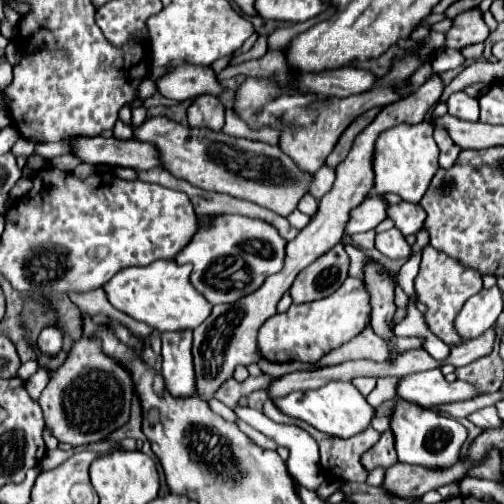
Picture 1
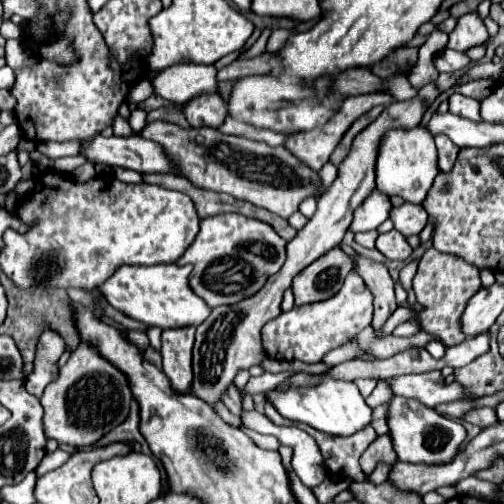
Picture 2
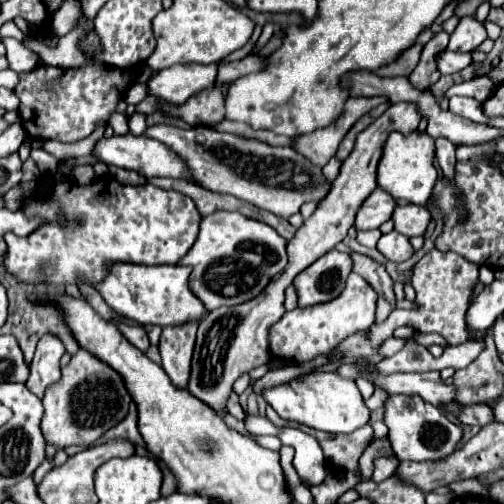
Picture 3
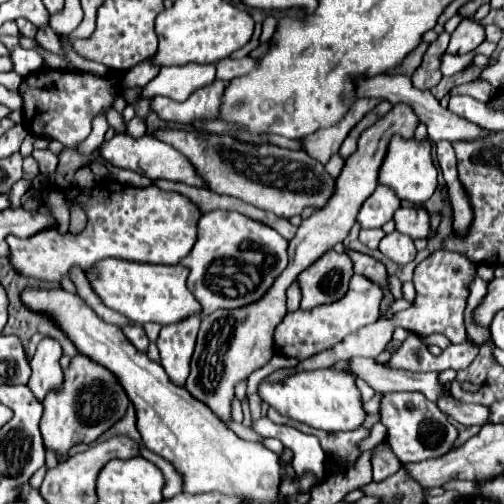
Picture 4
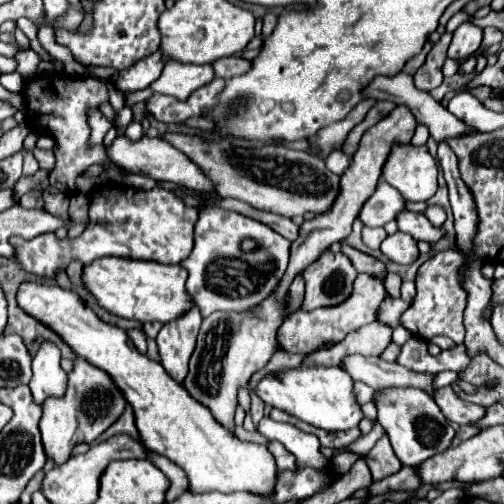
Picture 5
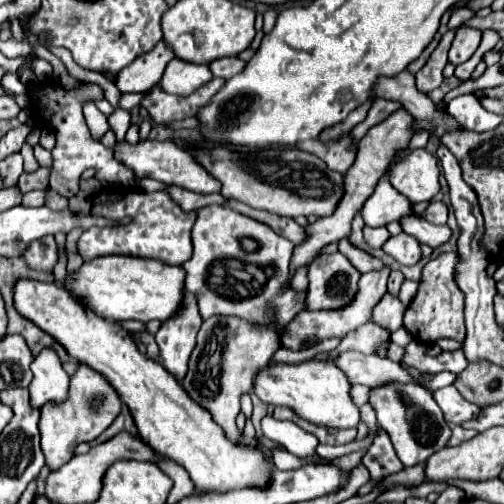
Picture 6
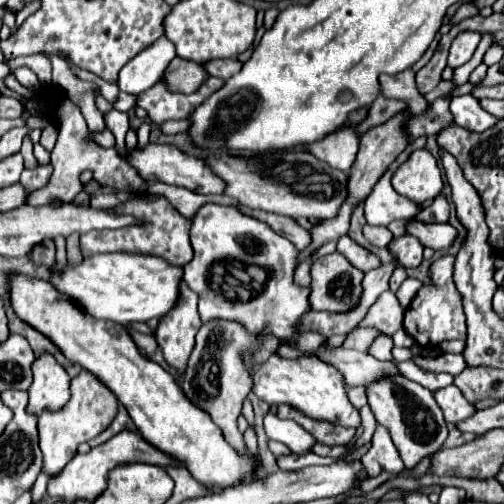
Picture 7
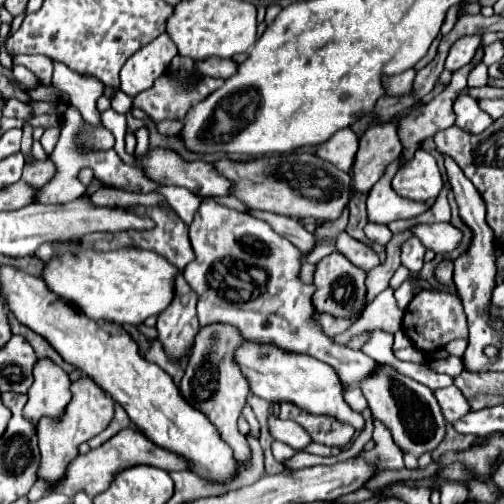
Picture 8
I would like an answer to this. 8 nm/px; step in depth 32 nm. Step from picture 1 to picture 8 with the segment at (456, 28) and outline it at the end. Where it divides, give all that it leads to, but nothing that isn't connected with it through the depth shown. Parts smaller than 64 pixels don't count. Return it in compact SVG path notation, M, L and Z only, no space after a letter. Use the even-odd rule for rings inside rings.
M460 36L450 48L450 54L446 58L446 68L454 72L456 68L462 68L464 64L468 64L468 60L472 60L478 44L480 44L480 36Z

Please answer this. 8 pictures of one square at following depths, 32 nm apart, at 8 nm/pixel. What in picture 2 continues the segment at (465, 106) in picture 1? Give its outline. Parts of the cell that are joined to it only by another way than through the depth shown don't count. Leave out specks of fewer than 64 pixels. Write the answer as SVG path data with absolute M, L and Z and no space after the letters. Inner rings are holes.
M462 94L450 96L450 112L462 118L468 118L472 122L480 122L480 102L476 98L468 98Z

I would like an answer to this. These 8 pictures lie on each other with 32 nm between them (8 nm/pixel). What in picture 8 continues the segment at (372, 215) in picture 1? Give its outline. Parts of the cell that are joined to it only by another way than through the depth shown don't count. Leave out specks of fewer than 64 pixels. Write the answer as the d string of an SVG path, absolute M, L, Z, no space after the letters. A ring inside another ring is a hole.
M400 160L390 164L386 168L384 176L372 186L368 200L366 200L368 222L390 224L392 220L400 220L400 218L414 218L428 208L428 204L424 204L424 202L414 202L414 200L402 198L392 190L390 180L396 174L398 164L400 164Z

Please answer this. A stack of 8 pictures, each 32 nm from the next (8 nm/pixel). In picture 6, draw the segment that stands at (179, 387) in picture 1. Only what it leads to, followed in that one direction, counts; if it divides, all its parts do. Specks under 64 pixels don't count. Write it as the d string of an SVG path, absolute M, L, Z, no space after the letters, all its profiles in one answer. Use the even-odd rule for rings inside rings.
M186 292L184 308L172 320L166 320L156 334L162 366L178 382L186 376L188 358L194 350L200 324L202 324L202 316L196 308L196 298Z

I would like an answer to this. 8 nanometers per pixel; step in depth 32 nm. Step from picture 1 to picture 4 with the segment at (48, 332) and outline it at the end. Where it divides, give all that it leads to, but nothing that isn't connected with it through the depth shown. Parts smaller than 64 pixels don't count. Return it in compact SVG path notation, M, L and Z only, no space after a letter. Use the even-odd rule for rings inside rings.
M44 338L38 344L38 350L30 362L32 376L28 380L28 388L34 392L38 400L44 400L48 390L56 390L62 384L62 368L60 368L62 346L54 338Z

